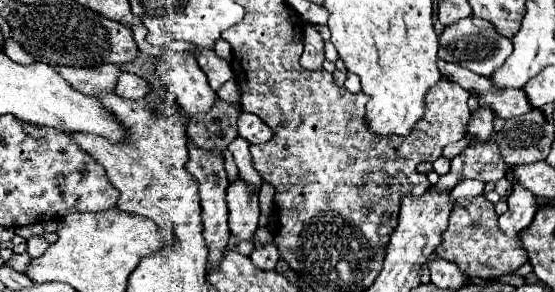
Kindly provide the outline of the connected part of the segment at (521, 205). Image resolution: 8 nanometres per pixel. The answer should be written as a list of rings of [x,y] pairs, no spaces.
[[[511,172],[507,178],[513,182],[513,194],[507,198],[509,210],[499,216],[499,228],[511,238],[519,238],[521,232],[533,222],[533,216],[537,212],[537,198],[521,184],[517,184]]]

